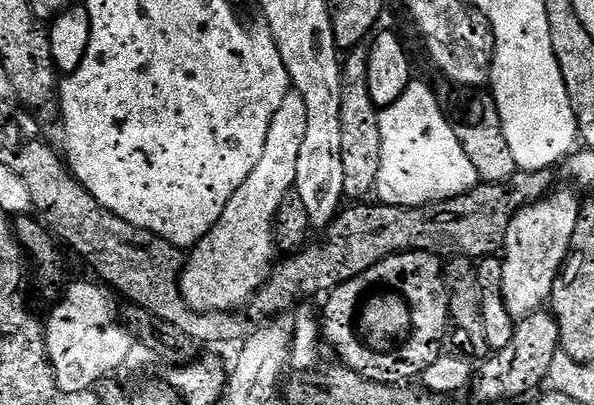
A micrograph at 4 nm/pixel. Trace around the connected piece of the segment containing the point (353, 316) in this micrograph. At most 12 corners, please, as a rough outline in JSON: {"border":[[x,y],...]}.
{"border":[[401,251],[328,292],[323,335],[376,383],[443,353],[440,258]]}

